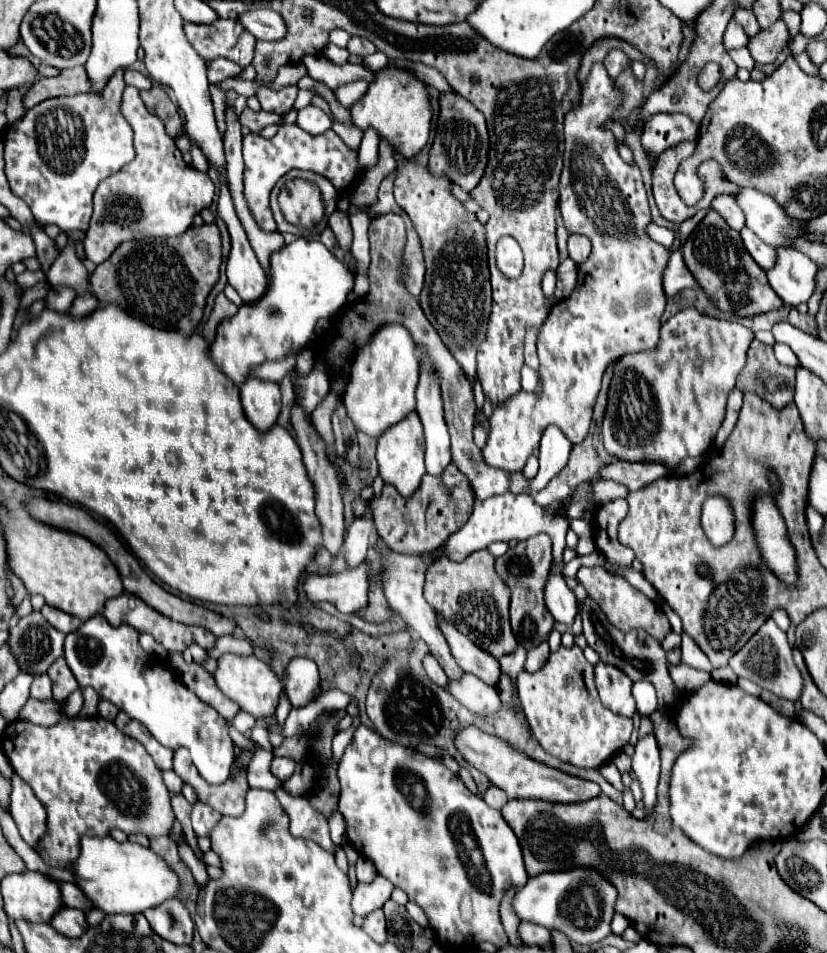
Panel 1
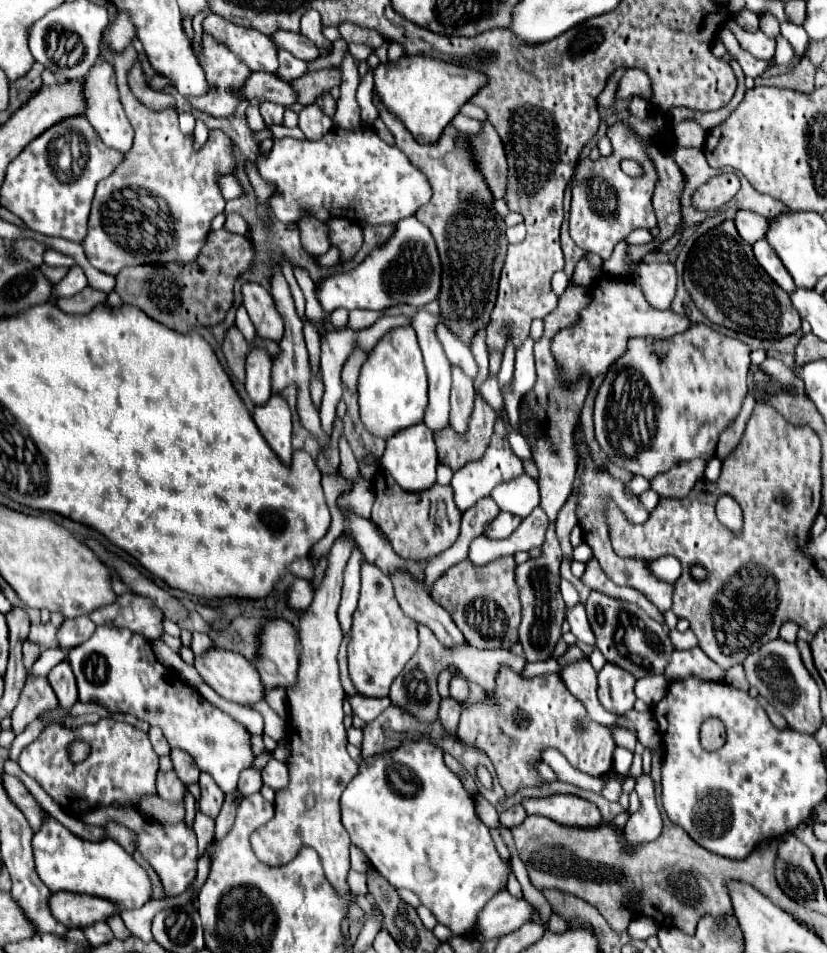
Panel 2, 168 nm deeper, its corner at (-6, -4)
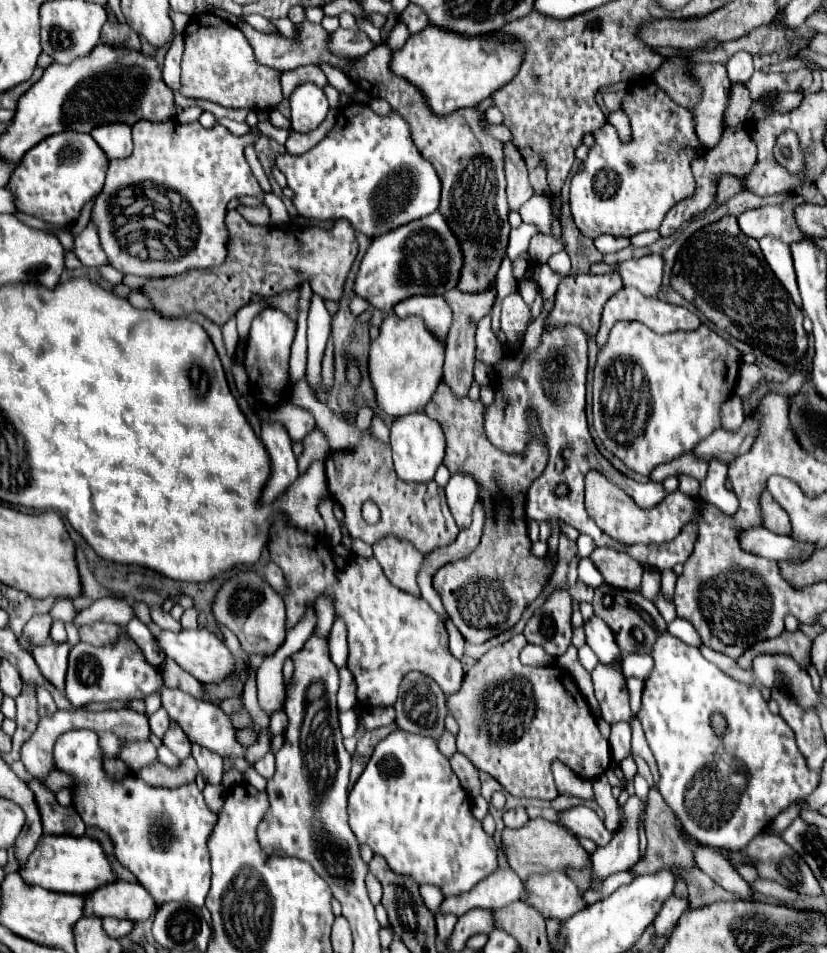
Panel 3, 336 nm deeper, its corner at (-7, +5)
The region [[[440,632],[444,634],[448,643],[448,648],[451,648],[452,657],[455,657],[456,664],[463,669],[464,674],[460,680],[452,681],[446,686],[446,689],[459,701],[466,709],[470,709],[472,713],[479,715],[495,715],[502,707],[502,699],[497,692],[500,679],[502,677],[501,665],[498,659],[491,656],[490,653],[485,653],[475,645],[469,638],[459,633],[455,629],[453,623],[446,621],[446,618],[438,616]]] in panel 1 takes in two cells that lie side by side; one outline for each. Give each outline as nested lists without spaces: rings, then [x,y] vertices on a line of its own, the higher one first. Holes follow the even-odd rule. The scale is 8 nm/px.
[[[438,616],[437,620],[439,620],[440,632],[444,634],[448,648],[451,648],[452,657],[455,657],[456,664],[459,664],[464,672],[497,688],[502,677],[498,659],[491,656],[490,653],[485,653],[469,638],[459,633],[453,623],[446,621],[446,618]]]
[[[467,672],[460,680],[450,682],[446,689],[466,709],[479,715],[495,715],[503,705],[496,687]]]

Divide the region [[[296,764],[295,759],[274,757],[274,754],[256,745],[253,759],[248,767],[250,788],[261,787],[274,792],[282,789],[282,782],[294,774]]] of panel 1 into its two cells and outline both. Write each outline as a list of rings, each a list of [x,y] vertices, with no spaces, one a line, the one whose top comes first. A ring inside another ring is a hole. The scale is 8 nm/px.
[[[256,745],[253,753],[253,759],[248,767],[248,782],[250,788],[261,787],[268,791],[278,791],[282,789],[282,782],[276,775],[271,773],[271,760],[274,754],[262,749],[260,745]]]
[[[274,757],[270,765],[271,773],[276,775],[280,782],[284,782],[294,774],[296,764],[295,759],[290,759],[290,757]]]

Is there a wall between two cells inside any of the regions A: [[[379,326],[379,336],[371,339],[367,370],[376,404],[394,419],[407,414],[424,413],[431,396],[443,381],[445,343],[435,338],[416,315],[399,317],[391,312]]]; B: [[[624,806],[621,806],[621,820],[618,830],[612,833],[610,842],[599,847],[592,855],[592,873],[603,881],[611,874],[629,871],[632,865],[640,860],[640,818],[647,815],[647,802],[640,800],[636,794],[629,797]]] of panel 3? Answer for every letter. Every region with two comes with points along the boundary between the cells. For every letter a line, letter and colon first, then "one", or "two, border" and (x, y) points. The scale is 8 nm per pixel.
A: one
B: one

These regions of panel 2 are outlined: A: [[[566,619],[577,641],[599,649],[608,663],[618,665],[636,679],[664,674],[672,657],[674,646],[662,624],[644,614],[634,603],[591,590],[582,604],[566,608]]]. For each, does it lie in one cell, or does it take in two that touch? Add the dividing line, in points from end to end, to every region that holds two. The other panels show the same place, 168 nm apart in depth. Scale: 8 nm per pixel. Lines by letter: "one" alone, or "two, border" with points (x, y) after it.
A: two, border (583, 603), (590, 625), (596, 647)

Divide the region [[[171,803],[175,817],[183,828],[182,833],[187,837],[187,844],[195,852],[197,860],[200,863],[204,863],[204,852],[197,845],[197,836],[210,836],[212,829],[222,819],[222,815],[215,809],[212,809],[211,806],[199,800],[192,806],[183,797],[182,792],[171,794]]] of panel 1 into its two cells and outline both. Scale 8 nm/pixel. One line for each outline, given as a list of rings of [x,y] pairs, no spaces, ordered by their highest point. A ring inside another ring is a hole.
[[[182,792],[179,794],[171,794],[171,803],[173,807],[173,812],[175,812],[175,817],[177,821],[181,823],[182,833],[184,833],[185,837],[187,837],[187,844],[191,846],[193,852],[195,852],[195,857],[200,863],[204,863],[203,855],[204,852],[201,851],[199,845],[197,845],[197,836],[192,827],[191,822],[191,811],[192,805],[186,801],[185,797],[183,797]]]
[[[199,800],[192,806],[192,827],[199,837],[210,836],[212,829],[217,826],[221,819],[222,815],[218,811]]]

